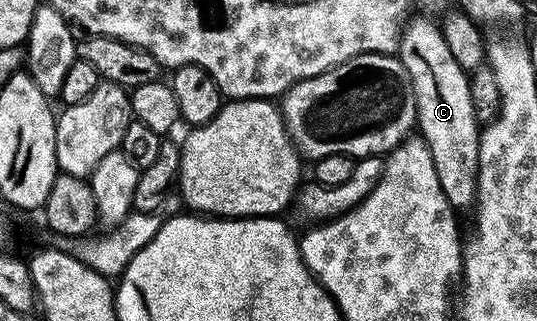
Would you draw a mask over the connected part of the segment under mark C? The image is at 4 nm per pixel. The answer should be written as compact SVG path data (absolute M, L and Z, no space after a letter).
M419 17L406 23L397 57L415 87L419 134L431 150L448 202L454 211L470 211L477 201L481 144L481 125L472 100L470 75L452 57L440 27Z

